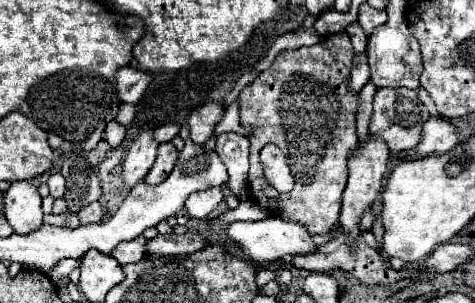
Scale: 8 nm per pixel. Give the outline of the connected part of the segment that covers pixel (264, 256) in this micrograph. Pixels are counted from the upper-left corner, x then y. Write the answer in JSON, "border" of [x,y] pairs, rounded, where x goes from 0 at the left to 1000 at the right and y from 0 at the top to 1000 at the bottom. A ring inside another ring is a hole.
{"border":[[[568,716],[556,729],[539,729],[539,736],[488,736],[480,749],[480,782],[501,802],[514,828],[518,848],[526,848],[526,861],[535,868],[564,868],[564,861],[581,861],[594,842],[653,842],[665,828],[665,802],[657,795],[653,769],[644,762],[640,743],[623,736],[623,729],[602,729],[589,716]]]}

